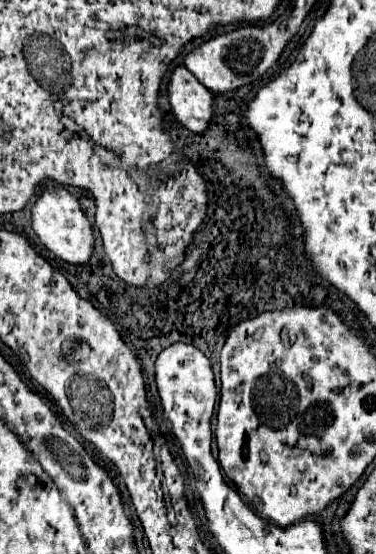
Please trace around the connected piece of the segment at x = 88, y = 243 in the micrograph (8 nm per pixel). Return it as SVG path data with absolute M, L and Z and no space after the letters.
M49 187L47 191L43 191L43 195L33 205L31 213L33 213L33 229L39 235L41 243L51 253L73 265L85 265L91 259L95 247L93 227L85 217L79 201L65 187Z

